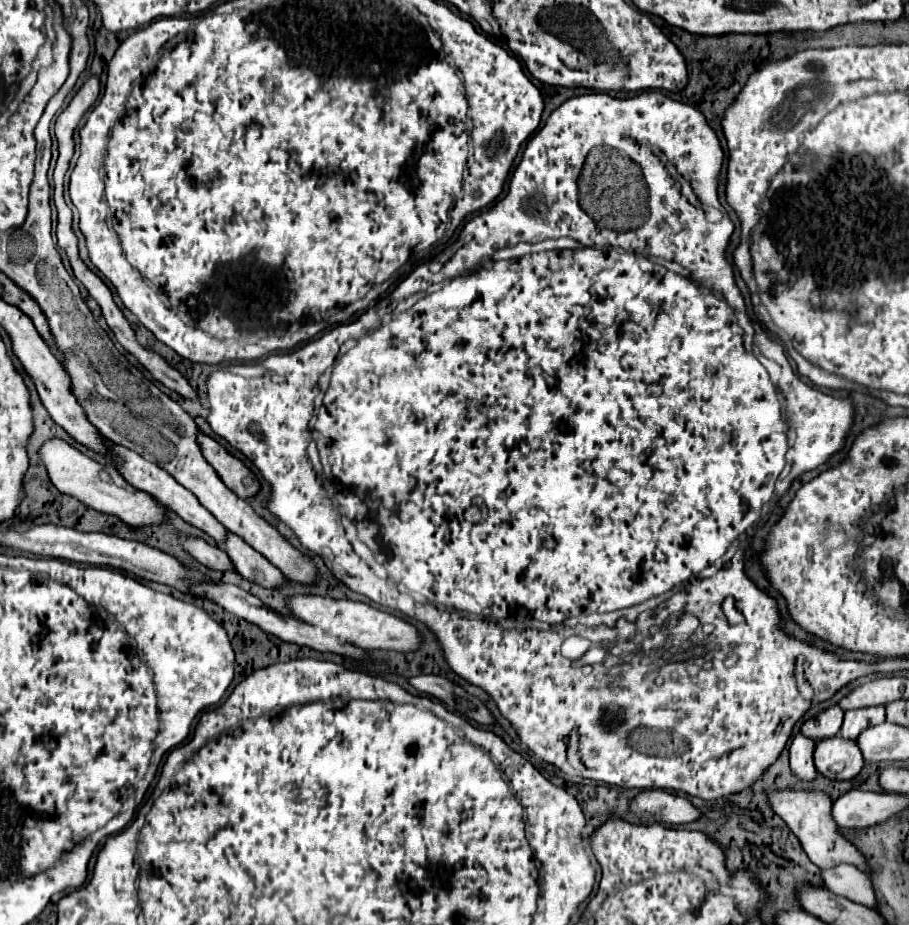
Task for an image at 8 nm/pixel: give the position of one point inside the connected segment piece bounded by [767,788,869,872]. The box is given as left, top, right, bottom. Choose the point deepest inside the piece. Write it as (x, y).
(806, 812)

